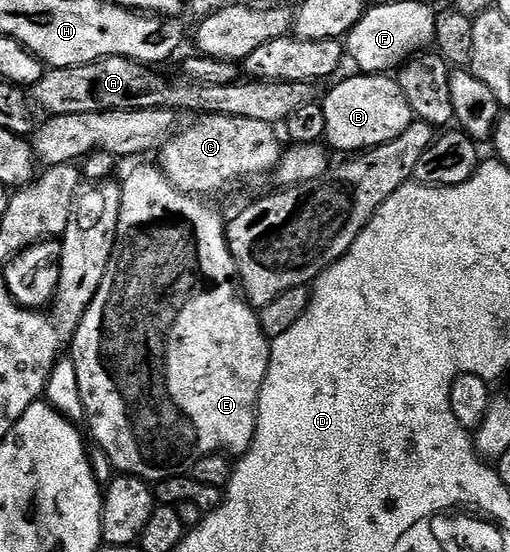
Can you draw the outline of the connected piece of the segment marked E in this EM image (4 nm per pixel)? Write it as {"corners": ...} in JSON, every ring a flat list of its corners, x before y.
{"corners":[[152,165,152,167,136,167,136,168,134,168,134,169,133,169,133,171,132,171,132,172,130,172,130,173,129,173,129,175,128,175,128,176,126,176,126,177,125,177,125,179,122,179,122,186,121,186,121,189,120,189,120,220,119,220,119,221,118,221,118,233,117,233,117,234,116,234,116,250,115,250,115,255,114,255,114,266,113,266,113,267,112,267,112,268,111,268,111,269,109,269,109,271,107,271,107,272,106,272,106,274,104,274,104,280,103,280,103,281,102,281,102,285,101,285,101,286,100,286,100,288,99,288,99,289,98,289,98,293,97,293,97,294,96,294,96,296,95,296,95,297,94,297,94,301,93,301,93,302,92,302,92,304,91,304,91,305,90,305,90,306,88,306,88,308,87,308,87,309,86,309,86,313,85,313,85,314,84,314,84,316,83,316,83,317,82,317,82,321,81,321,81,322,80,322,80,324,79,324,79,325,78,325,78,329,77,329,77,330,76,330,76,336,74,336,74,337,73,337,73,339,72,339,72,342,71,342,71,344,70,344,70,350,72,350,72,352,70,352,70,358,71,358,71,360,72,360,72,364,74,364,74,365,75,365,75,366,76,366,76,368,77,368,77,369,78,369,78,393,82,393,82,405,83,405,83,406,84,406,84,413,83,413,83,418,84,418,84,419,85,419,85,420,87,420,87,419,88,419,88,431,89,431,89,432,88,432,88,431,87,431,87,434,88,434,88,435,89,435,89,436,90,436,90,439,91,439,91,435,90,435,90,434,92,434,92,439,93,439,93,441,94,441,94,442,96,442,96,444,95,444,95,446,96,446,96,447,97,447,97,448,99,448,99,450,101,450,101,451,103,451,103,453,104,453,104,456,106,456,106,458,108,458,108,459,109,459,109,461,111,461,111,462,112,462,112,465,113,465,113,468,115,468,115,470,116,470,116,471,117,471,117,472,120,472,120,473,123,473,123,474,125,474,125,475,137,475,137,476,138,476,138,477,139,477,139,478,140,478,140,479,146,479,146,480,149,480,149,481,159,481,159,480,161,480,161,479,171,479,171,478,172,478,172,476,174,476,174,475,179,475,179,474,181,474,181,473,184,473,184,472,187,472,187,471,188,471,188,470,189,470,189,468,191,468,191,466,192,466,192,464,193,464,193,463,197,463,197,461,199,461,199,459,201,459,201,458,202,458,202,457,206,457,206,456,207,456,207,455,215,455,215,454,217,454,217,453,227,453,227,454,228,454,228,455,229,455,229,456,232,456,232,457,239,457,239,456,241,456,241,455,243,455,243,454,244,454,244,452,245,452,245,451,247,451,247,450,248,450,248,447,249,447,249,445,251,445,251,443,252,443,252,438,254,438,254,436,255,436,255,435,256,435,256,406,257,406,257,405,258,405,258,397,259,397,259,396,260,396,260,394,261,394,261,393,262,393,262,381,266,381,266,373,267,373,267,372,268,372,268,366,269,366,269,365,270,365,270,353,271,353,271,352,272,352,272,349,271,349,271,346,270,346,270,340,269,340,269,338,268,338,268,336,267,336,267,335,265,335,265,333,264,333,264,331,263,331,263,329,262,329,262,328,260,328,260,317,259,317,259,314,257,314,257,312,256,312,256,311,255,311,255,310,254,310,254,308,253,308,253,306,252,306,252,304,251,304,251,303,249,303,249,302,248,302,248,300,247,300,247,299,245,299,245,298,244,298,244,296,243,296,243,294,242,294,242,288,241,288,241,286,240,286,240,284,239,284,239,282,238,282,238,276,237,276,237,274,236,274,236,262,235,262,235,261,234,261,234,257,233,257,233,256,232,256,232,254,231,254,231,253,230,253,230,249,229,249,229,248,228,248,228,232,227,232,227,230,226,230,226,223,225,223,225,220,224,220,224,219,223,219,223,218,222,218,222,219,221,219,221,220,220,220,220,215,219,215,219,213,218,213,218,212,216,212,216,211,215,211,215,209,214,209,214,208,212,208,212,207,207,207,207,205,206,205,206,204,204,204,204,203,203,203,203,201,205,201,205,200,204,200,204,199,203,199,203,198,200,198,200,197,197,197,197,196,196,196,196,195,195,195,195,194,188,194,188,193,186,193,186,192,180,192,180,191,179,191,179,189,178,189,178,188,175,188,175,187,174,187,174,185,172,185,172,184,171,184,171,183,170,183,170,181,169,181,169,180,168,180,168,179,167,179,167,177,166,177,166,176,165,176,165,175,164,175,164,174,163,174,163,172,162,172,162,171,161,171,161,170,160,170,160,168,159,168,159,166,156,166,156,165]]}

